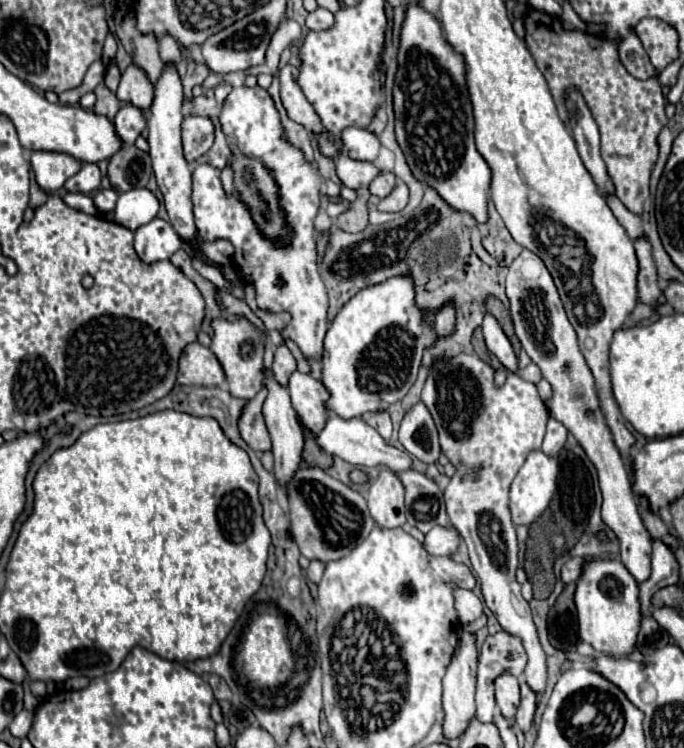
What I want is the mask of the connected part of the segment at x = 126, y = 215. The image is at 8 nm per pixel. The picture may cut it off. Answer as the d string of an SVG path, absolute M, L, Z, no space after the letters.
M140 187L140 189L126 191L118 197L118 203L114 209L116 223L124 225L130 231L136 231L138 227L150 223L158 215L158 207L160 207L160 201L150 189Z

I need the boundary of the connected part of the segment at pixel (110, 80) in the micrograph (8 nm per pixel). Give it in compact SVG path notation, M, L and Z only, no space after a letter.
M112 61L110 65L108 65L108 71L106 71L106 85L112 89L112 91L116 91L116 87L118 87L118 83L120 83L120 69L118 69L118 63L116 61Z

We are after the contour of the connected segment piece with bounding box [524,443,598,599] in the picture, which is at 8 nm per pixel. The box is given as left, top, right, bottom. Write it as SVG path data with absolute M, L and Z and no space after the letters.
M568 443L566 451L560 453L560 479L558 479L558 495L552 501L548 513L544 513L534 527L530 529L528 553L526 553L526 575L534 589L534 599L548 599L554 591L556 575L554 575L554 561L568 553L576 541L584 535L590 525L590 515L596 505L596 489L598 489L598 475L592 461L586 457L584 449L576 443Z

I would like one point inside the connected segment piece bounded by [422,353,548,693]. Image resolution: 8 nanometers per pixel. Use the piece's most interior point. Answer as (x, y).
(487, 433)

